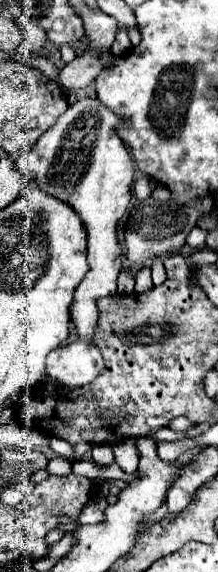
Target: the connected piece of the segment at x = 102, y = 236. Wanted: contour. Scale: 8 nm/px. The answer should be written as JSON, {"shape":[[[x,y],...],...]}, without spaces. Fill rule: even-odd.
{"shape":[[[80,99],[58,117],[58,121],[38,139],[34,147],[16,159],[16,169],[30,185],[36,183],[40,191],[74,207],[88,235],[86,257],[90,271],[78,285],[72,303],[72,319],[76,323],[78,341],[58,347],[46,357],[46,373],[64,385],[88,385],[102,373],[104,367],[100,351],[92,345],[98,321],[96,301],[116,293],[116,277],[122,269],[122,247],[118,243],[116,229],[130,203],[134,183],[134,161],[116,133],[118,125],[122,125],[122,119],[108,111],[98,99]]]}

